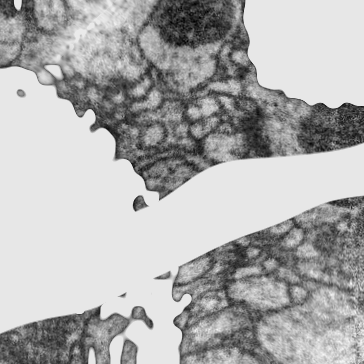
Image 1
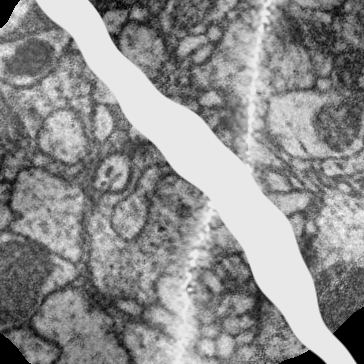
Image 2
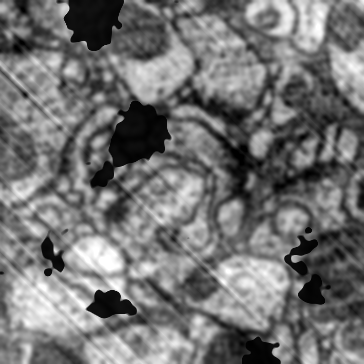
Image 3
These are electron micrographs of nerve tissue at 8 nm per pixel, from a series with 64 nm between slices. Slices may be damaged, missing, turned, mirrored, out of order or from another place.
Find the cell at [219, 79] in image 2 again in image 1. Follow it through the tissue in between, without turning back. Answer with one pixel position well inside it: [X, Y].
[111, 57]

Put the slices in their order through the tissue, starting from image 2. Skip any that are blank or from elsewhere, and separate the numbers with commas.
2, 3, 1

